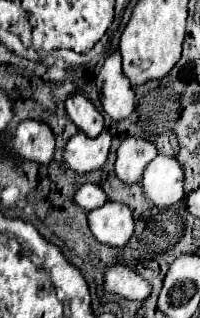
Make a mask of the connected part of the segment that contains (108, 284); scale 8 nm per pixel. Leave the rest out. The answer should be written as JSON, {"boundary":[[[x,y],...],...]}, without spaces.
{"boundary":[[[115,264],[105,274],[105,280],[103,280],[103,298],[105,300],[113,300],[113,298],[145,300],[149,292],[151,292],[151,286],[123,264]]]}

